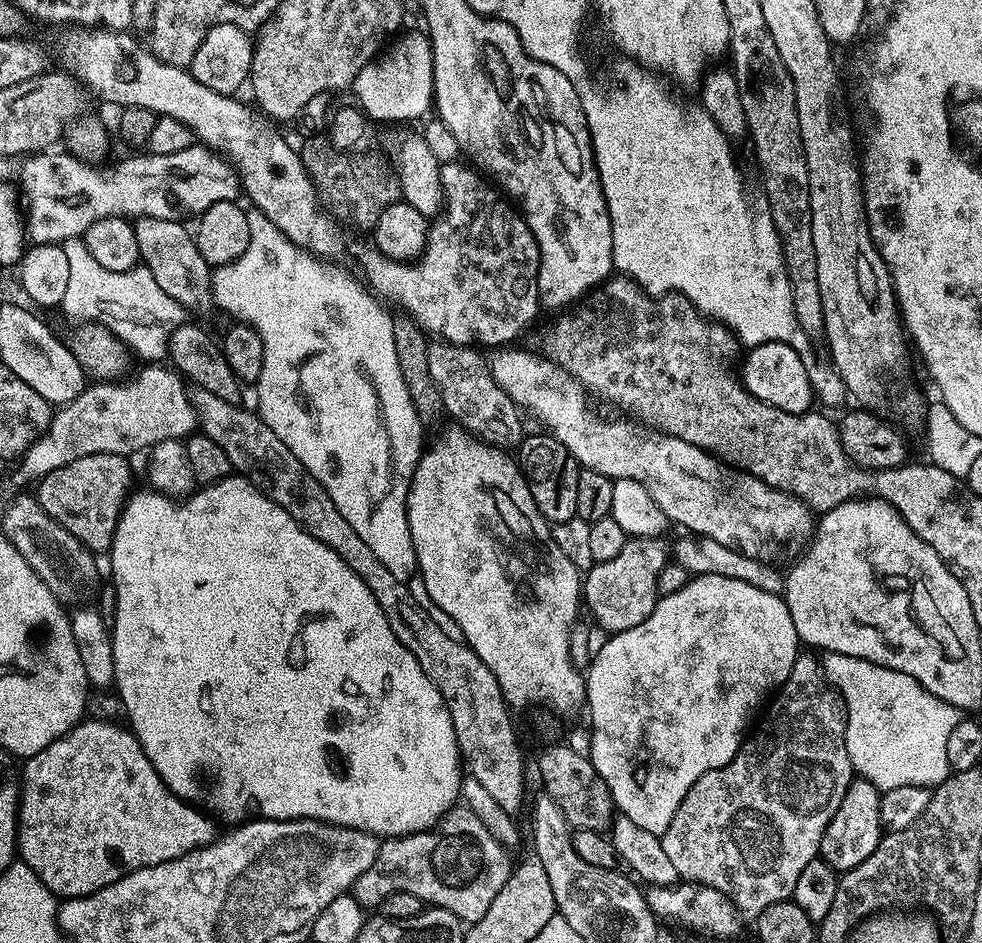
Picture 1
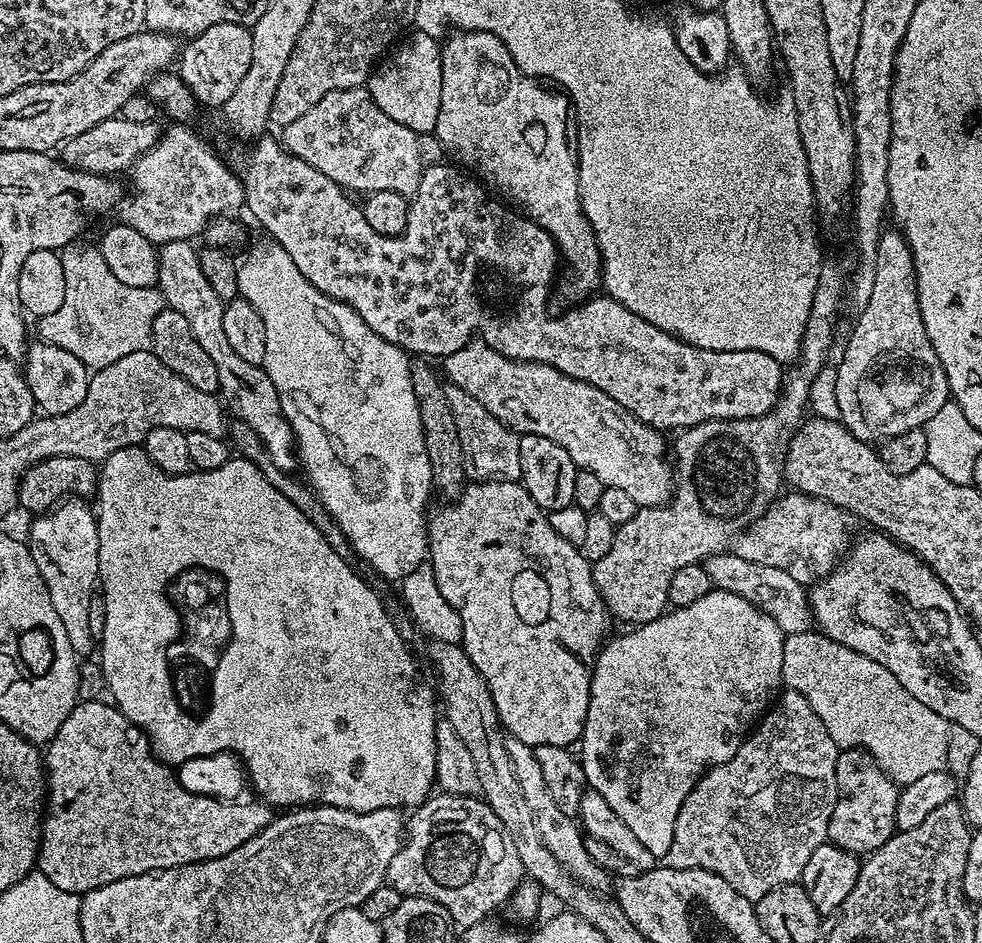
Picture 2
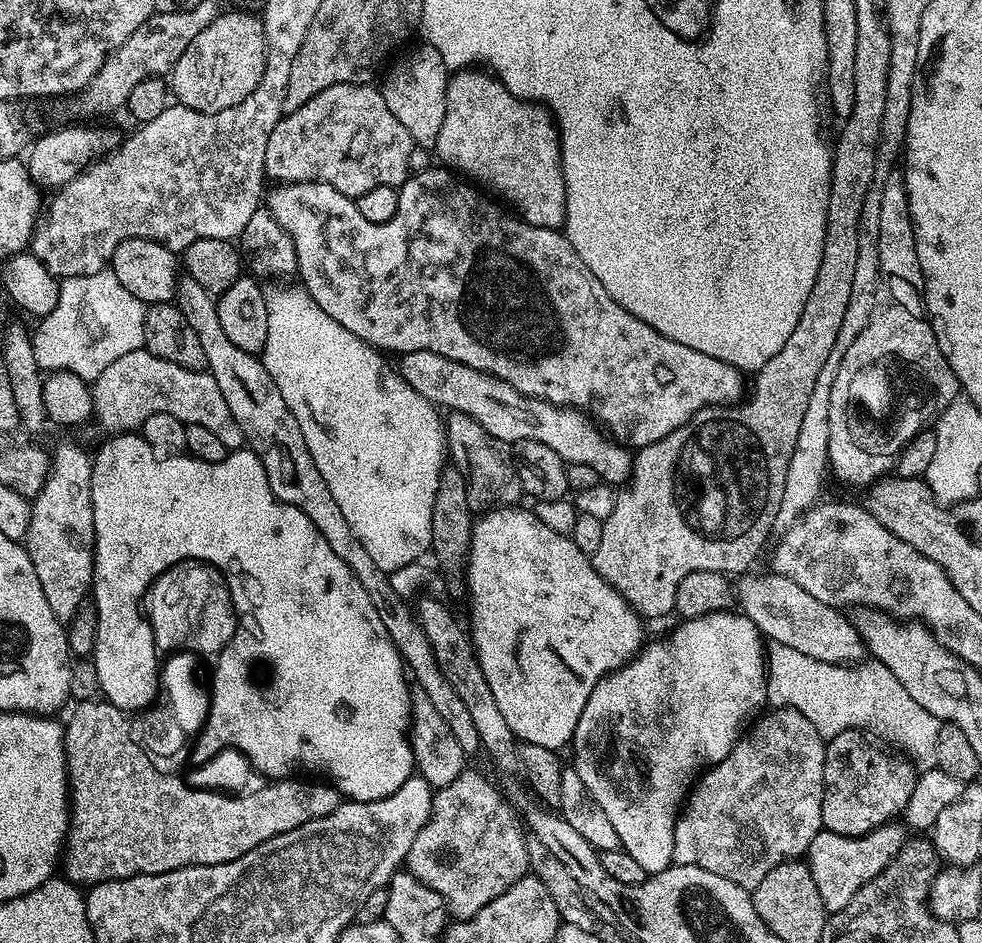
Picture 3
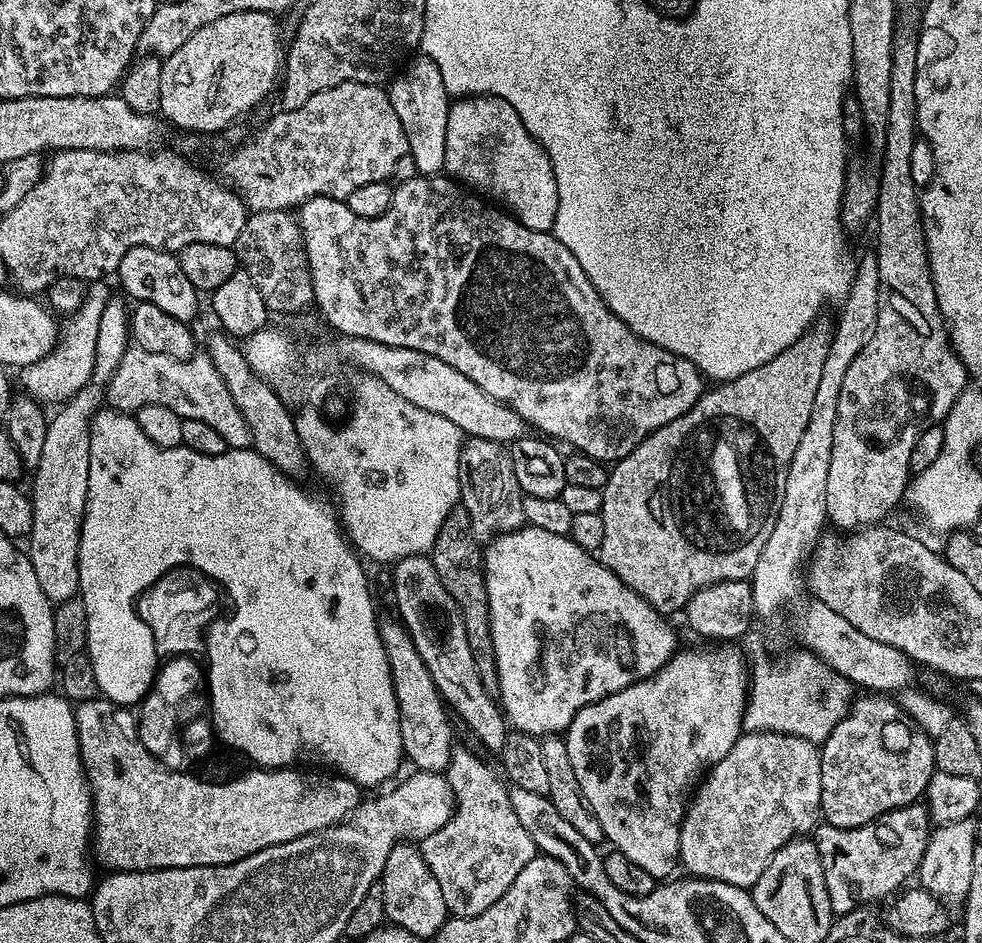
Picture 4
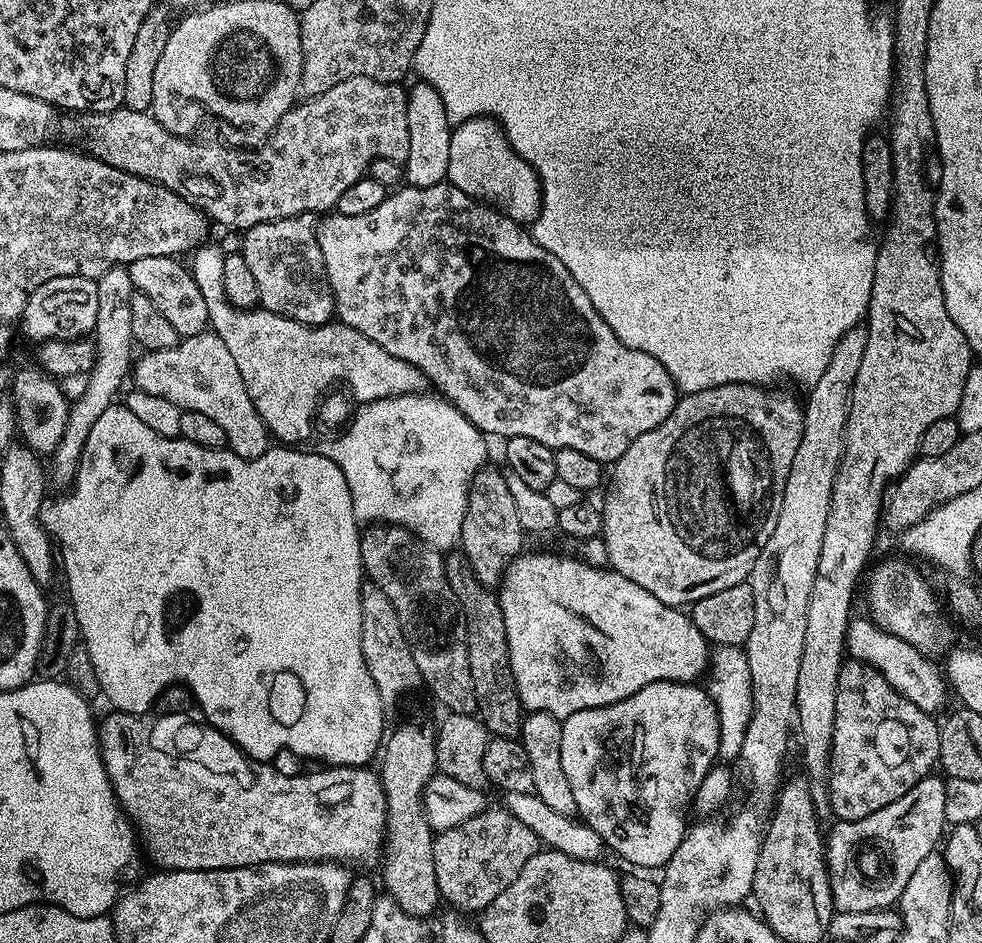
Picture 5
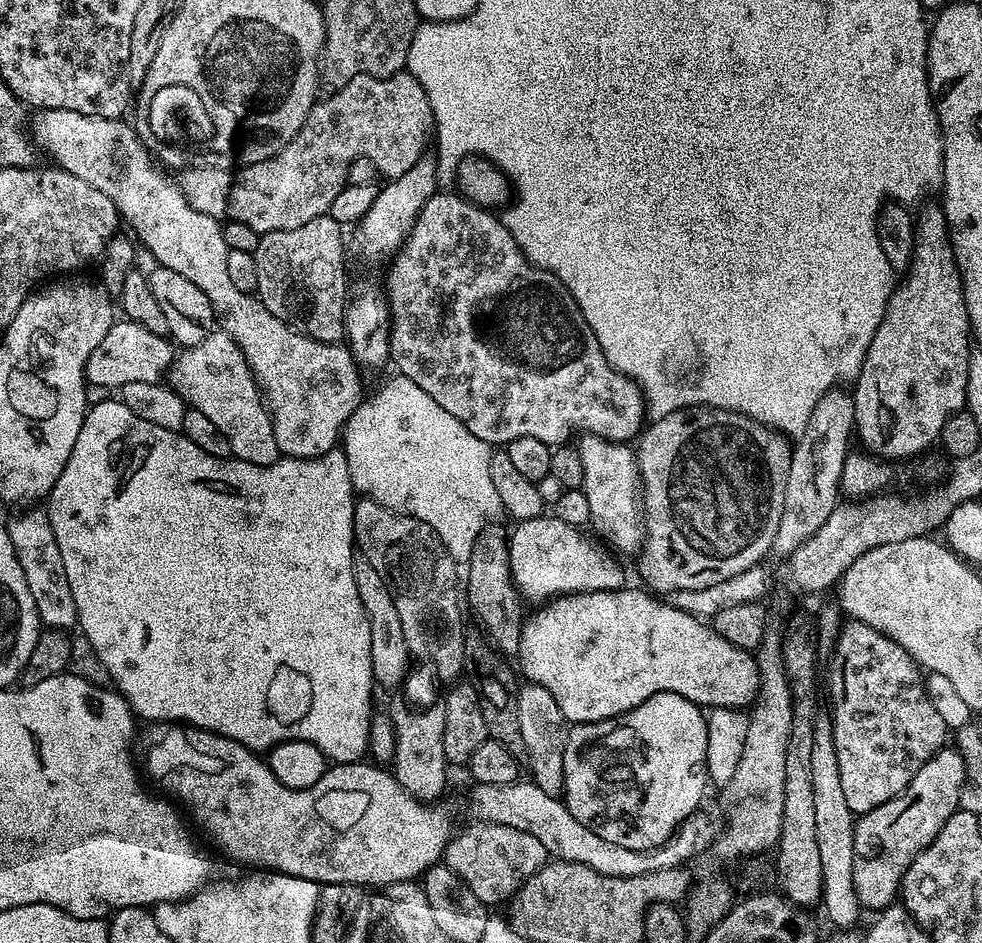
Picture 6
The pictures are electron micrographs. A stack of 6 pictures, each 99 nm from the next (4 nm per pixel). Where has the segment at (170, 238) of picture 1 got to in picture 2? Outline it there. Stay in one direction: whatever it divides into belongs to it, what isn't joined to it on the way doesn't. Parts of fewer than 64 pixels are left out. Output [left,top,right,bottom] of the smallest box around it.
[158,240,298,470]

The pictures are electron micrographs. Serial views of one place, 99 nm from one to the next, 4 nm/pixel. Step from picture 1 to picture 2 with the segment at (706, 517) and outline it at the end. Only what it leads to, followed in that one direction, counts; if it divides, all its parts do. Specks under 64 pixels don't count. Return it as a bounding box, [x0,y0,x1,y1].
[443,338,850,586]

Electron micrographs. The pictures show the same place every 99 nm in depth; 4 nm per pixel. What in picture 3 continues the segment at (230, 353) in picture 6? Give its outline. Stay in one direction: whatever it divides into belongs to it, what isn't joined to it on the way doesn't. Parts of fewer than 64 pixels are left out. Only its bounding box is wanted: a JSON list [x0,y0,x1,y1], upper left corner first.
[91,350,245,450]

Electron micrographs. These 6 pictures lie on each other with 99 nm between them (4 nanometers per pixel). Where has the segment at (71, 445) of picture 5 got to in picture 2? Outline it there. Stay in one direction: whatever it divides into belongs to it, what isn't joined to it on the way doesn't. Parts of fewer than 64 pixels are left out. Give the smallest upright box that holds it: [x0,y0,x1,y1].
[28,497,99,658]

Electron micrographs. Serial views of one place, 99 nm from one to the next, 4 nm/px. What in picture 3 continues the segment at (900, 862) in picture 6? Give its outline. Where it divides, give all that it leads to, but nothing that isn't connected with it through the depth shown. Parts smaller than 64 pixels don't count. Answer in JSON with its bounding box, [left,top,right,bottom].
[806,822,906,913]

